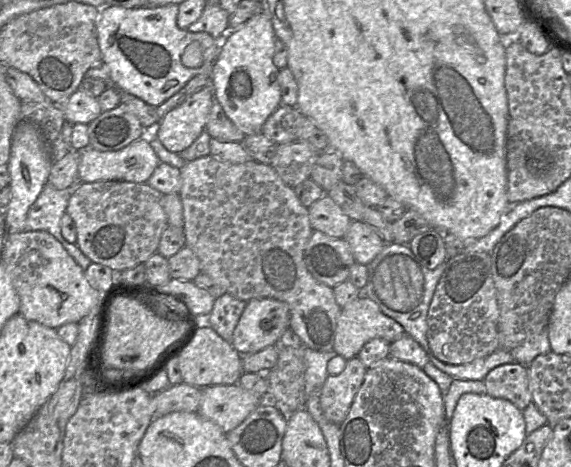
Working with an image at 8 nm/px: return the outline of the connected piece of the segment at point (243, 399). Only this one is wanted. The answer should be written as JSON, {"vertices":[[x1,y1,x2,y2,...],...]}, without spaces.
{"vertices":[[237,384,202,388,198,414,230,432,261,403,261,397]]}

